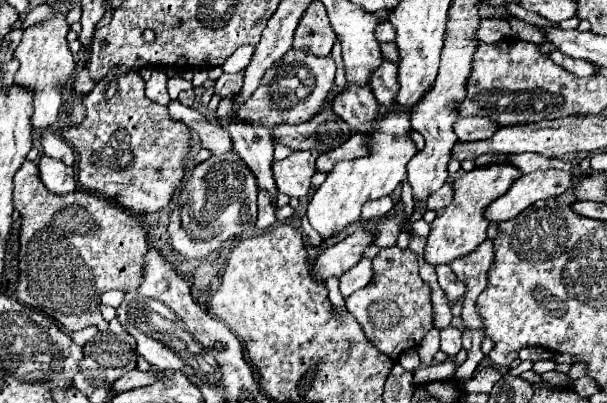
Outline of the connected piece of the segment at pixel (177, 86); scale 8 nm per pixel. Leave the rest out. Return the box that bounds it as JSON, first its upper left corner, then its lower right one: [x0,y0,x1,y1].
[167,76,193,100]

